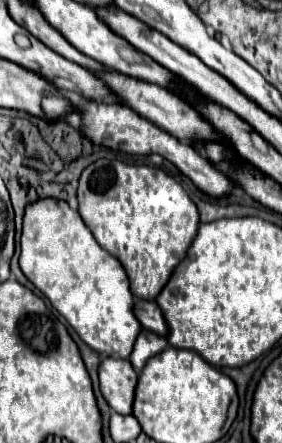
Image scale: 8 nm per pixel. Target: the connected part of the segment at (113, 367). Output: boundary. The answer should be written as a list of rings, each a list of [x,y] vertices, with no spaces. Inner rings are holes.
[[[104,358],[98,368],[100,392],[118,414],[132,414],[132,400],[138,374],[128,360]]]

